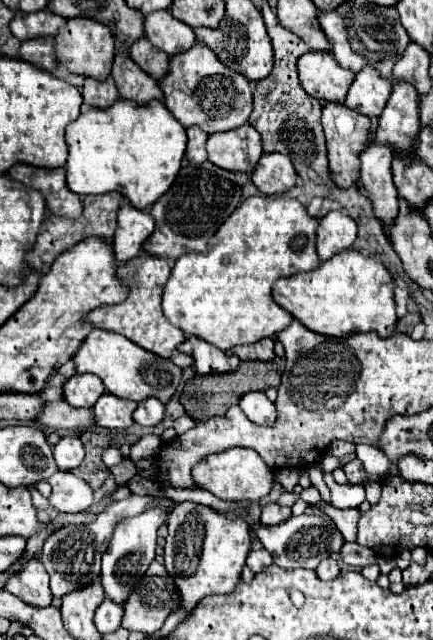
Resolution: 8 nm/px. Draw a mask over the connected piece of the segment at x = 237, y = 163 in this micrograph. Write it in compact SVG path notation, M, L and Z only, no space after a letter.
M245 123L237 129L209 135L207 153L209 161L221 169L251 173L263 155L263 149L259 143L259 133Z

